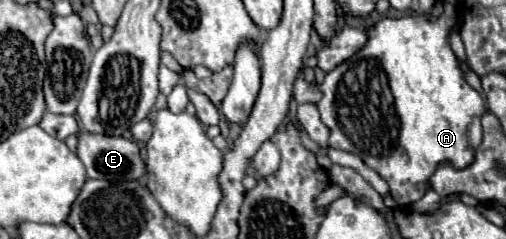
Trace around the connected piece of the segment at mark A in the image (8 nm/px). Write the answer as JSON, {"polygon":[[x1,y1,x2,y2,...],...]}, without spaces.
{"polygon":[[414,16,414,18,398,18,398,20,390,20,390,18,384,18,380,20,370,32,370,40,366,42,366,46,356,54,352,56,350,60,342,62,340,66,336,66,334,70,330,70,324,78,324,82,320,84,320,90,322,90,322,100,318,102,318,110,322,114,322,122,332,130,330,134,330,140,328,144,332,148,340,148,340,150,346,150,346,152,352,152,356,156,362,158,362,162,366,166,370,166,372,170,376,170,390,186,390,196,398,202,398,206,410,206,414,202,418,202,426,190,428,190,428,180,430,176,436,172,438,164,440,162,448,162,450,166,454,168,466,168,468,164,472,164,474,160,474,152,476,148,480,146,482,142,482,124,480,124,480,118,482,114,486,112,486,106,484,106,484,100,482,96,464,80,462,76,462,70,458,66,458,58,454,56,452,48,448,46,448,30,440,28,438,22,430,22,428,18,420,18,420,16]]}

